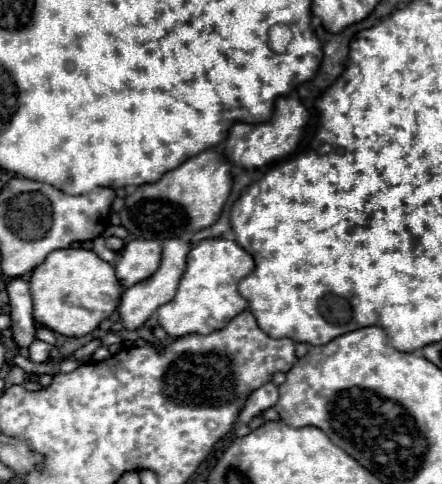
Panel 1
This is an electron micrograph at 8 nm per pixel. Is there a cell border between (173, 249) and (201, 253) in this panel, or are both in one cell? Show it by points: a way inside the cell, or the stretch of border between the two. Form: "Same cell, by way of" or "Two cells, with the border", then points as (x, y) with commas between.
Two cells, with the border (155, 316), (157, 309), (161, 305), (167, 304), (176, 295), (178, 284), (186, 269), (187, 255), (192, 246)

